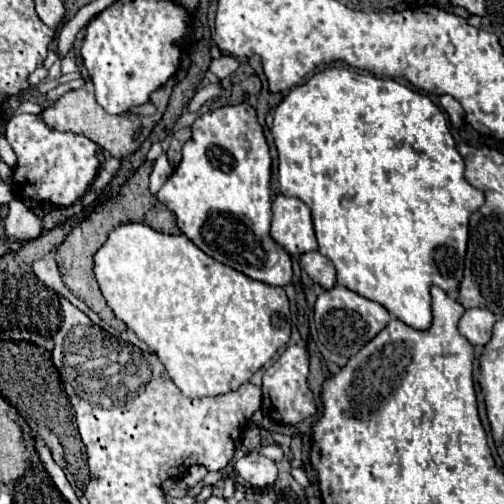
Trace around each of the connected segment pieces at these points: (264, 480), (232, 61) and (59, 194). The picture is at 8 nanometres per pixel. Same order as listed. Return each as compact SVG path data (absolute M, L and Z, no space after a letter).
M247 453L237 461L235 469L253 487L267 487L267 485L273 485L277 479L275 463L259 453Z
M221 55L219 59L213 59L213 61L211 61L209 71L211 71L217 79L225 79L225 77L229 77L237 67L239 67L239 63L237 63L235 57L231 57L231 55Z
M39 115L11 117L7 121L7 141L17 155L17 165L11 175L11 189L13 195L25 203L47 201L57 207L69 207L85 195L97 175L97 143L83 135L49 129Z

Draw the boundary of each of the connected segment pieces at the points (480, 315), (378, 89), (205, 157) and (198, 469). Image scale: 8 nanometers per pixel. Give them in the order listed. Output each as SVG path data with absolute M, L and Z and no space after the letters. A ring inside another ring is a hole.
M467 309L459 319L459 333L471 345L487 345L491 339L491 329L495 315L487 309Z
M327 69L323 73L313 75L303 85L297 85L289 91L289 95L279 103L275 109L275 121L271 127L277 151L279 151L279 191L287 197L297 197L313 209L313 225L317 233L319 253L331 259L337 271L337 283L383 305L393 317L401 319L405 325L413 329L429 329L431 327L431 285L441 287L447 295L457 293L461 279L463 279L463 265L465 265L465 251L469 239L469 217L485 203L483 191L469 185L463 177L463 157L459 155L448 120L441 113L441 109L425 95L417 90L409 89L393 79L377 79L371 75L359 75L357 71L347 69Z
M239 103L207 111L195 119L191 131L193 137L183 145L183 159L157 199L175 213L183 235L209 257L267 285L291 283L291 257L269 235L271 155L255 109ZM247 125L257 125L257 131L247 133Z
M193 465L189 467L188 471L183 475L182 480L185 481L189 487L193 487L193 485L197 485L205 476L206 469L203 466Z

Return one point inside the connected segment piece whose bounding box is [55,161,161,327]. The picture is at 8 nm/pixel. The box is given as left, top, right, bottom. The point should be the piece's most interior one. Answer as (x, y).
(74, 256)

